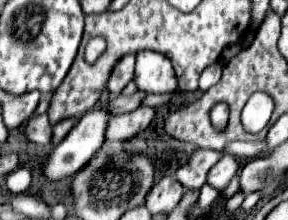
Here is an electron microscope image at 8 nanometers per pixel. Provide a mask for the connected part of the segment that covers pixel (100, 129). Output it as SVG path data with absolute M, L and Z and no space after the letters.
M105 108L89 110L49 152L49 158L41 164L41 174L47 180L63 180L79 172L105 142L107 120L109 112Z

